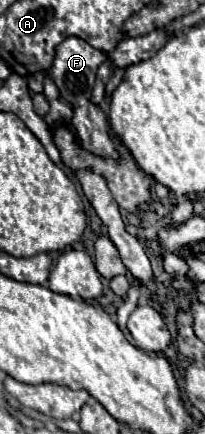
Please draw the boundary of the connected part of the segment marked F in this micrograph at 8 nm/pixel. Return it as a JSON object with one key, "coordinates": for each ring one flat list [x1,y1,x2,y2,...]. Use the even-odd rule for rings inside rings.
{"coordinates":[[67,37,61,47,57,47,55,53,55,61,51,67,51,77,55,81,55,85,59,87,61,97,73,107,73,127,77,131,77,137,81,139,81,145,87,151,93,151,97,155,105,155,105,157,117,157,117,151,113,147,113,141,109,139,109,123,107,123,107,115,101,111,99,105,95,105,91,101,91,93,93,93,93,85,95,85,95,75,99,65,103,63,103,53,95,47,91,47,89,43,85,43,79,37]]}

